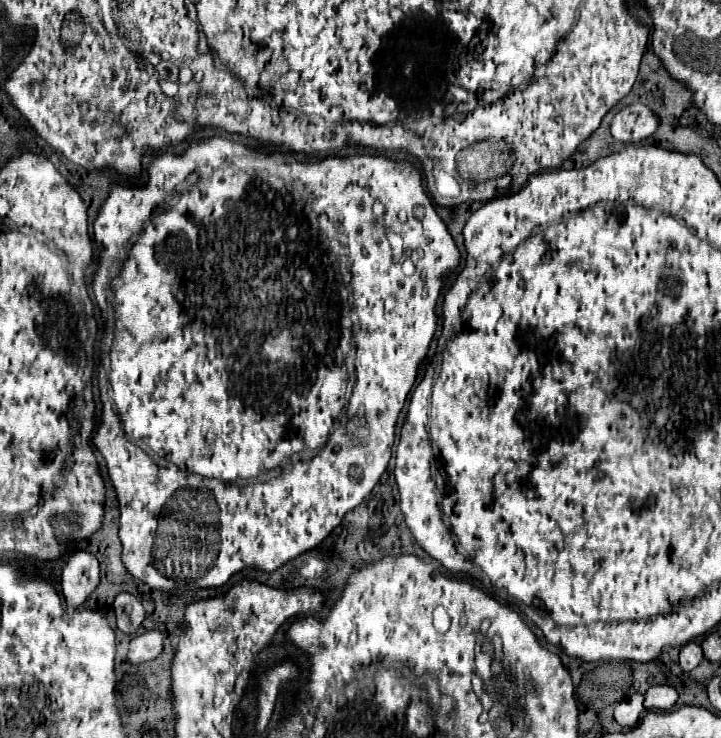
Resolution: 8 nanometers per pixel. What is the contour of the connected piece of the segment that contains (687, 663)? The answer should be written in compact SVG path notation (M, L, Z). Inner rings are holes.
M691 641L691 643L687 643L687 645L681 647L679 665L681 665L681 669L683 669L685 673L693 671L693 669L701 663L701 659L703 659L703 653L701 653L701 645L699 645L699 643Z

